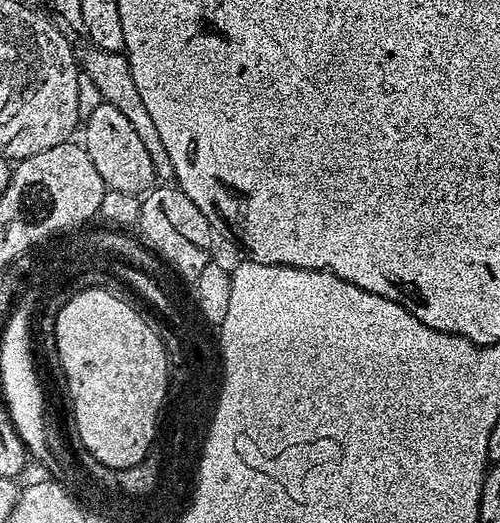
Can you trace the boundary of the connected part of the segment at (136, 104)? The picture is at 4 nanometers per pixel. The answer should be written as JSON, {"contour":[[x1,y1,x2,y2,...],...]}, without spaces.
{"contour":[[94,48,88,49,88,51,88,54,84,58,82,55,81,58,81,70,86,81,88,78,95,85,96,92,100,94,98,97,102,101,113,104,113,108,118,108,128,118,129,125,137,131,141,144,145,144,145,152,149,152,149,161,153,164,156,179,163,184,174,183,173,160,169,160,169,152,161,141,161,135,157,133,157,127,153,125,153,119,149,117,149,111,145,109,145,104,137,93,137,83,133,81,133,72,129,68,126,53,110,54]]}

